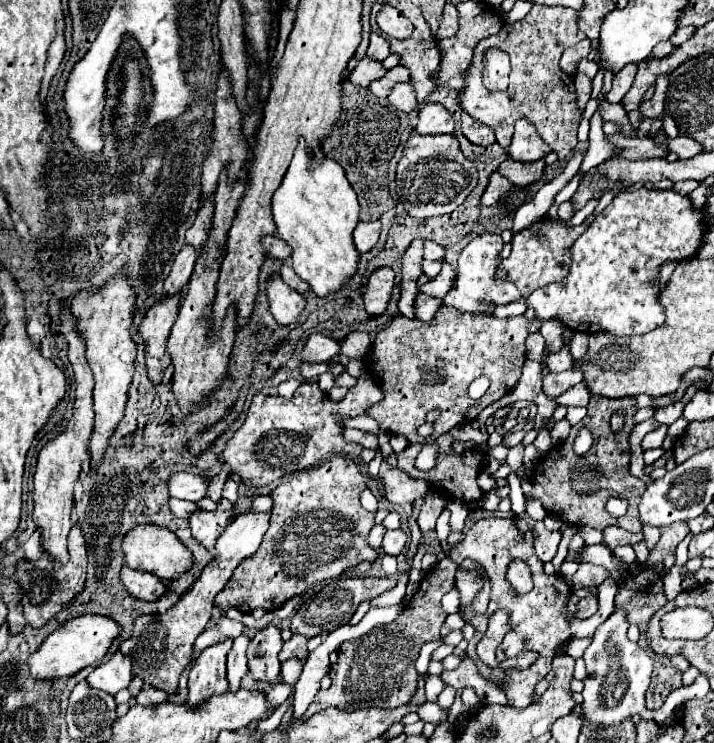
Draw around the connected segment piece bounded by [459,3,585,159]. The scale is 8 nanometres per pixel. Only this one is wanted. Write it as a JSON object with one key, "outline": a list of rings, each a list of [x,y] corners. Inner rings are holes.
{"outline":[[[533,3],[533,9],[527,13],[525,19],[503,25],[503,29],[483,39],[475,47],[473,63],[465,73],[465,89],[461,91],[463,97],[459,97],[459,103],[463,111],[467,111],[473,119],[493,127],[497,135],[497,143],[507,149],[511,145],[513,137],[513,125],[515,121],[527,117],[543,137],[547,145],[553,147],[553,151],[559,155],[559,159],[565,159],[575,147],[577,147],[577,127],[581,123],[583,111],[577,107],[577,95],[573,85],[573,75],[567,75],[559,67],[561,53],[585,39],[585,33],[577,27],[579,11],[567,9],[567,7],[547,7],[541,3]],[[491,47],[503,49],[511,57],[511,73],[509,73],[509,89],[503,93],[489,91],[483,83],[483,53]]]}

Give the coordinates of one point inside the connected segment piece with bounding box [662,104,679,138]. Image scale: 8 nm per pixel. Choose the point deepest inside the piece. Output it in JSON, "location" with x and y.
{"location":[670,127]}

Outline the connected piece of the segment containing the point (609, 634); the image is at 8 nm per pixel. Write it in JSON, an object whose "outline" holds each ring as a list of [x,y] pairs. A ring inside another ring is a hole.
{"outline":[[[619,609],[605,623],[597,627],[591,645],[585,649],[583,655],[584,662],[587,663],[585,687],[593,697],[585,697],[585,703],[581,705],[581,713],[589,723],[615,725],[631,715],[641,715],[645,719],[647,715],[651,715],[645,707],[645,691],[649,689],[651,683],[653,661],[647,651],[643,651],[637,643],[627,639],[627,629],[629,629],[627,611]],[[621,669],[623,669],[623,679],[619,679]],[[617,683],[623,683],[623,697],[613,697]]]}

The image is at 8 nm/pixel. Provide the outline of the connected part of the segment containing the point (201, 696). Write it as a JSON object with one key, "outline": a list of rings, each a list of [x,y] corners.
{"outline":[[[223,641],[201,651],[195,667],[189,673],[189,707],[195,709],[209,697],[229,691],[225,679],[225,657],[229,649],[231,641]]]}

